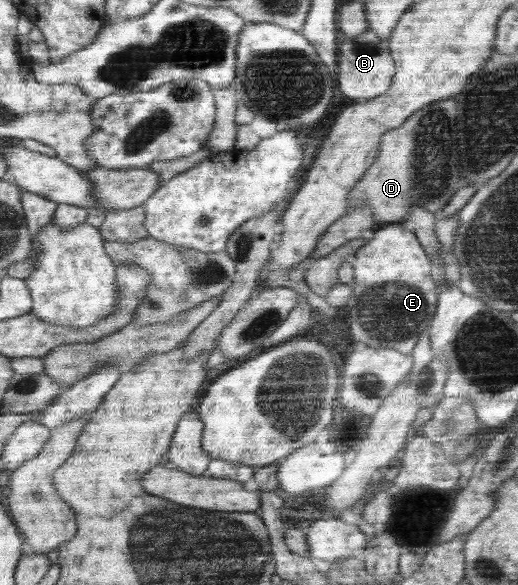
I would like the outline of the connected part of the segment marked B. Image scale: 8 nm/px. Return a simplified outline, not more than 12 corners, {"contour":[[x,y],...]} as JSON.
{"contour":[[366,29],[337,46],[338,90],[368,101],[390,90],[388,40]]}

